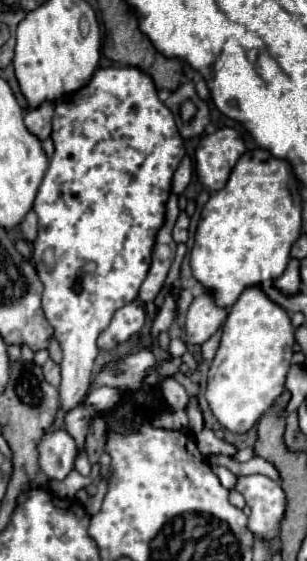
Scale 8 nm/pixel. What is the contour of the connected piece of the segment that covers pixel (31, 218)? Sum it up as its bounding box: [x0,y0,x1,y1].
[20,211,38,243]

